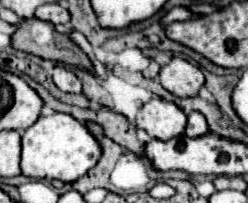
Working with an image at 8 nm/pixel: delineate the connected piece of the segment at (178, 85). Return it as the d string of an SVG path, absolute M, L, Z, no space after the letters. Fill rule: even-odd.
M172 58L170 64L166 64L160 70L158 80L168 92L172 92L178 98L198 96L200 88L204 86L202 70L182 58Z

